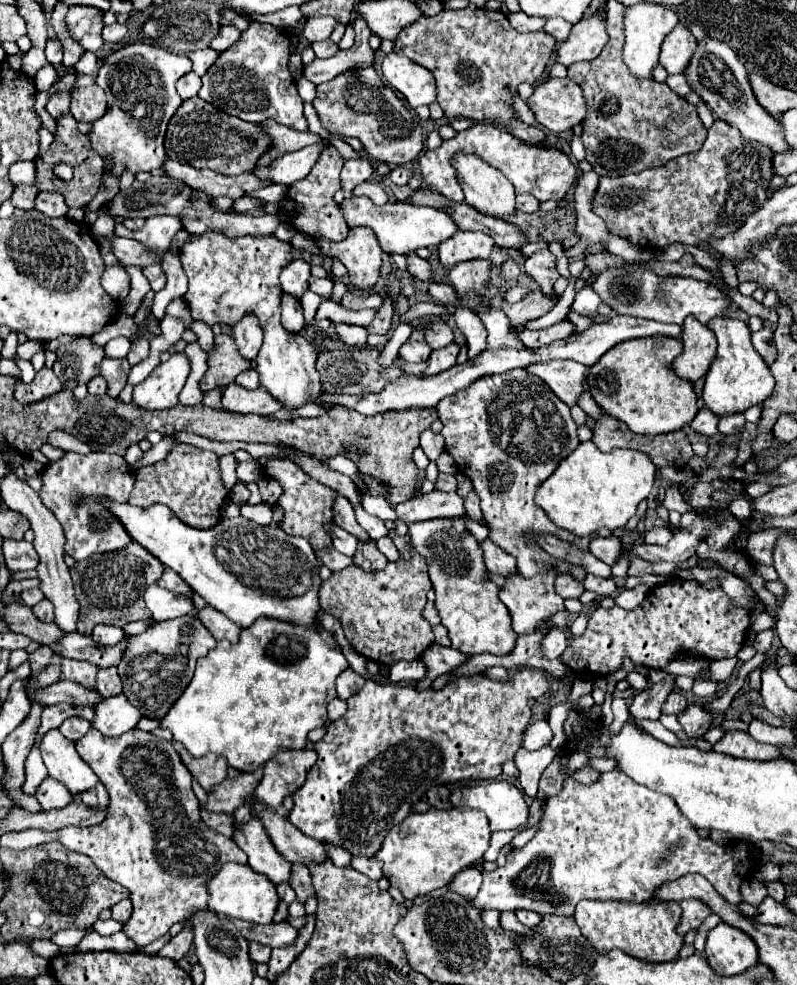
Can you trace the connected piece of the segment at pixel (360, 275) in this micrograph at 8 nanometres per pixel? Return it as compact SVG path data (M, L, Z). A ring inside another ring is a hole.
M369 227L349 229L347 239L341 243L317 241L317 245L323 255L335 255L347 267L351 285L355 285L357 289L371 289L377 283L383 251Z

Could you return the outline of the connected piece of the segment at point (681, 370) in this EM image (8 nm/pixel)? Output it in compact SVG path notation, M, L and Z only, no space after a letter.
M687 317L683 323L683 353L673 361L673 371L677 377L695 383L701 379L715 357L717 339L709 327L695 321L695 317Z

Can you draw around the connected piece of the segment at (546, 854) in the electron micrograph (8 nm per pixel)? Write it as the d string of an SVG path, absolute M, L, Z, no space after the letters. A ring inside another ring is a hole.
M615 767L613 771L603 773L601 779L589 787L577 783L575 779L567 779L559 795L545 801L535 837L525 847L509 853L503 867L483 871L483 885L471 903L479 909L527 909L539 915L553 913L571 917L575 905L583 899L649 903L655 899L655 891L663 883L675 881L687 873L703 875L725 901L739 905L743 901L739 887L743 879L751 875L751 843L733 841L731 845L719 845L711 839L701 839L693 823L679 811L671 797L649 791Z

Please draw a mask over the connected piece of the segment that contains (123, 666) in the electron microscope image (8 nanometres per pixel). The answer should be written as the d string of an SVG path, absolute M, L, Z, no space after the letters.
M185 615L171 621L151 623L143 633L127 639L127 647L117 665L123 683L121 693L141 711L143 717L161 721L191 681L195 661L205 657L215 645L215 637L199 623L197 617Z

